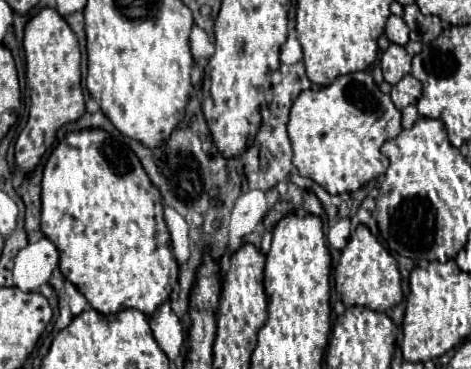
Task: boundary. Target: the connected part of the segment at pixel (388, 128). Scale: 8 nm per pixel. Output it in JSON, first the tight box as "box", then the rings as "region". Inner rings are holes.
{"box":[287,75,403,195],"region":[[[341,75],[331,85],[323,87],[323,89],[303,91],[293,101],[293,107],[289,113],[289,123],[287,123],[287,133],[289,133],[291,147],[293,147],[293,165],[299,169],[299,173],[303,177],[313,179],[331,195],[339,195],[345,191],[347,193],[357,191],[359,187],[363,187],[373,177],[383,175],[387,171],[389,161],[381,155],[379,149],[387,139],[397,137],[403,129],[401,127],[401,111],[395,109],[391,97],[383,95],[377,87],[371,87],[367,91],[349,89],[349,91],[353,91],[353,95],[345,95],[347,93],[345,88],[349,83],[350,77]]]}

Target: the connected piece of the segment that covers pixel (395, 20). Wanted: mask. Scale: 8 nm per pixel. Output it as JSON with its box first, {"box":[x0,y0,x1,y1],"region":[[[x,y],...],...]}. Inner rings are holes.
{"box":[385,15,409,45],"region":[[[391,15],[387,25],[385,25],[385,37],[391,41],[391,43],[397,43],[397,45],[407,45],[409,41],[409,29],[405,25],[405,21],[397,15]]]}

